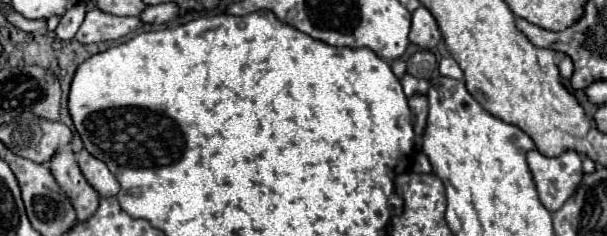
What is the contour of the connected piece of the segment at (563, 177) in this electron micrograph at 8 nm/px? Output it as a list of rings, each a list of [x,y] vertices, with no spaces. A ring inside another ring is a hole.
[[[537,150],[527,154],[527,162],[539,192],[539,200],[549,212],[559,210],[577,190],[583,170],[577,152],[565,152],[557,158],[545,158]]]

